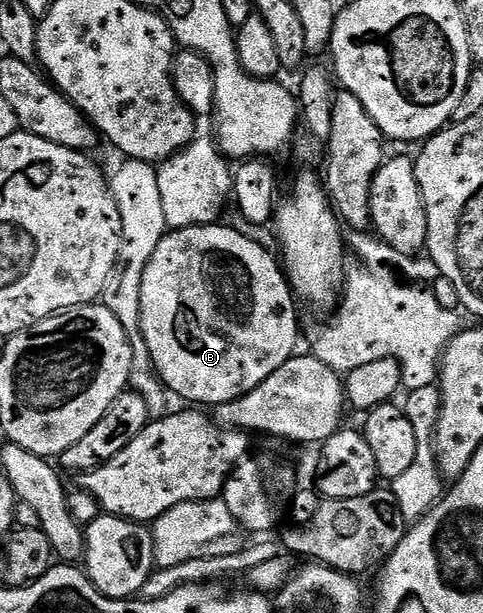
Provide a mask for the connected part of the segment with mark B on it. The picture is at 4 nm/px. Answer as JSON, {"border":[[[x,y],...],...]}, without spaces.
{"border":[[[216,223],[212,225],[189,226],[185,229],[172,229],[166,237],[157,243],[157,251],[153,251],[153,259],[149,259],[149,267],[145,267],[145,279],[141,283],[141,331],[143,341],[149,347],[149,355],[155,364],[155,371],[172,394],[184,397],[187,401],[196,401],[196,406],[218,407],[253,391],[277,367],[281,367],[293,356],[296,356],[299,345],[299,313],[295,310],[296,298],[291,286],[287,284],[284,270],[267,251],[267,245],[255,240],[254,236],[239,233],[230,224]]]}

